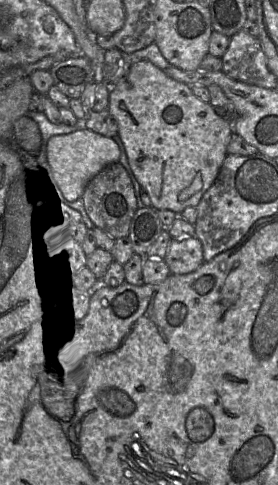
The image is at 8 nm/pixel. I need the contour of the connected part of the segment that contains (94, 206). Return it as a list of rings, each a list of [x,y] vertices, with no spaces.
[[[121,163],[109,164],[95,175],[87,184],[81,200],[96,228],[103,230],[113,239],[128,236],[131,220],[138,205],[131,179]]]

